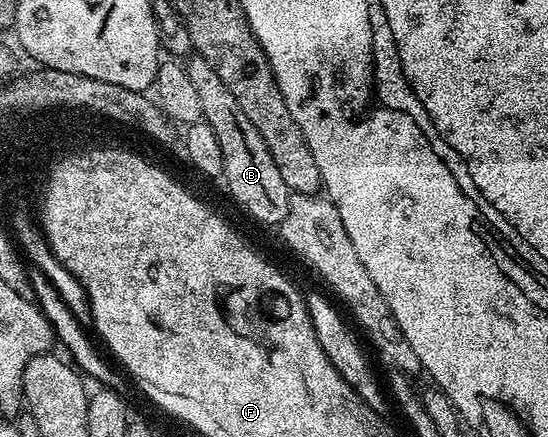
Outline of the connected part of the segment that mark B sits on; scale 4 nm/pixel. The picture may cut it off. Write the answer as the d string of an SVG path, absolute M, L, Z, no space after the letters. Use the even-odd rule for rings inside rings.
M191 55L185 61L189 80L193 83L201 102L203 120L213 127L213 135L217 135L217 143L221 143L221 159L223 160L222 180L227 181L227 189L231 197L252 217L263 225L278 227L289 211L291 188L281 179L281 171L277 171L277 163L273 163L273 155L269 155L269 147L265 147L265 139L245 111L241 111L241 103L233 99L233 91L221 83L221 75L205 63L198 55Z

